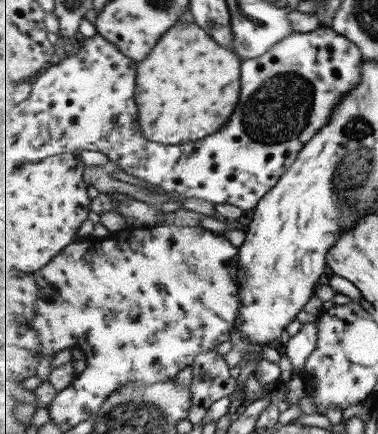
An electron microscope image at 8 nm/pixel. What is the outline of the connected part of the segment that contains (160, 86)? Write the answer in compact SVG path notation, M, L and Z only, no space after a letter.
M181 20L167 32L151 56L139 64L137 103L145 138L166 145L182 145L221 132L231 122L241 102L242 64L244 60L237 52L218 44L203 26Z

